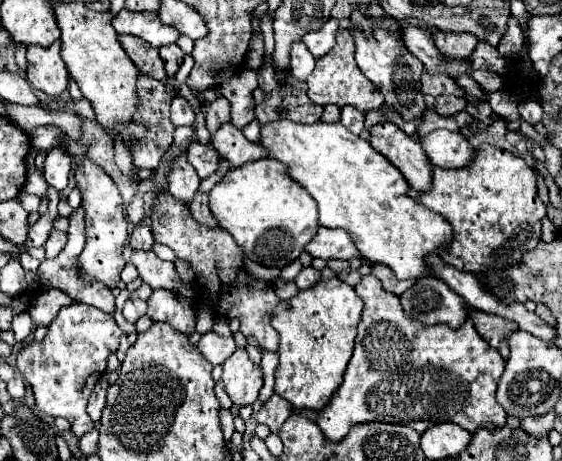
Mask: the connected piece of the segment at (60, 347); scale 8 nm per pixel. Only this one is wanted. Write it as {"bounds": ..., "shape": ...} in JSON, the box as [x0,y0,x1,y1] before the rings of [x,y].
{"bounds":[17,303,123,437],"shape":[[[73,303],[59,311],[41,343],[25,343],[17,355],[17,369],[25,381],[31,383],[37,407],[51,417],[69,419],[73,423],[71,431],[77,437],[83,437],[93,429],[93,421],[85,407],[95,383],[107,367],[107,357],[117,351],[121,335],[123,331],[115,323],[113,315],[85,303]]]}

